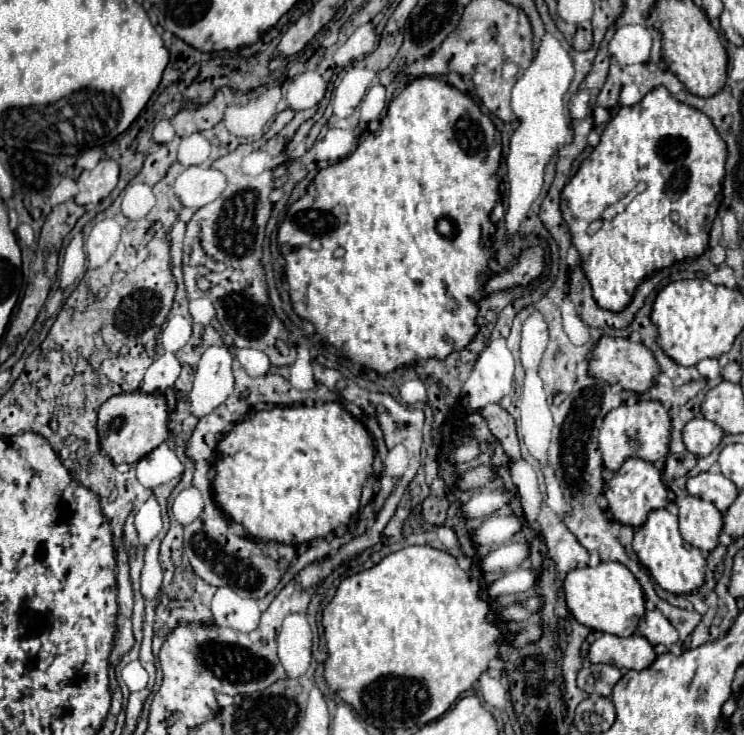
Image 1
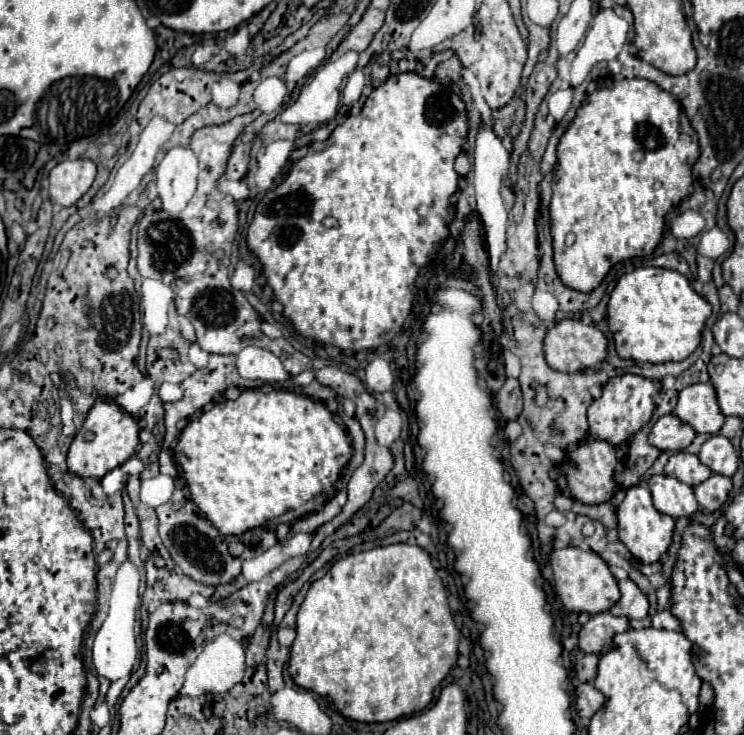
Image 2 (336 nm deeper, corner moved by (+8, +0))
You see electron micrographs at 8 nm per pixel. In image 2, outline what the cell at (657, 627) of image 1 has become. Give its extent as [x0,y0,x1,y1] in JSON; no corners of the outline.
[611,579,649,619]

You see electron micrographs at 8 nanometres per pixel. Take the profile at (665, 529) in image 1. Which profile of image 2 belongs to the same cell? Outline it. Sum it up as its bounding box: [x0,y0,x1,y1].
[617,485,675,565]

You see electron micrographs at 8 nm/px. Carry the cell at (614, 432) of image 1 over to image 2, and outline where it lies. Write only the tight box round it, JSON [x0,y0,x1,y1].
[589,375,657,445]

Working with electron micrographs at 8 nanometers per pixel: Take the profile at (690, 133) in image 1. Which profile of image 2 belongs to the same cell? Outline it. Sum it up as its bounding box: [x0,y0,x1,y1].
[551,79,699,293]

